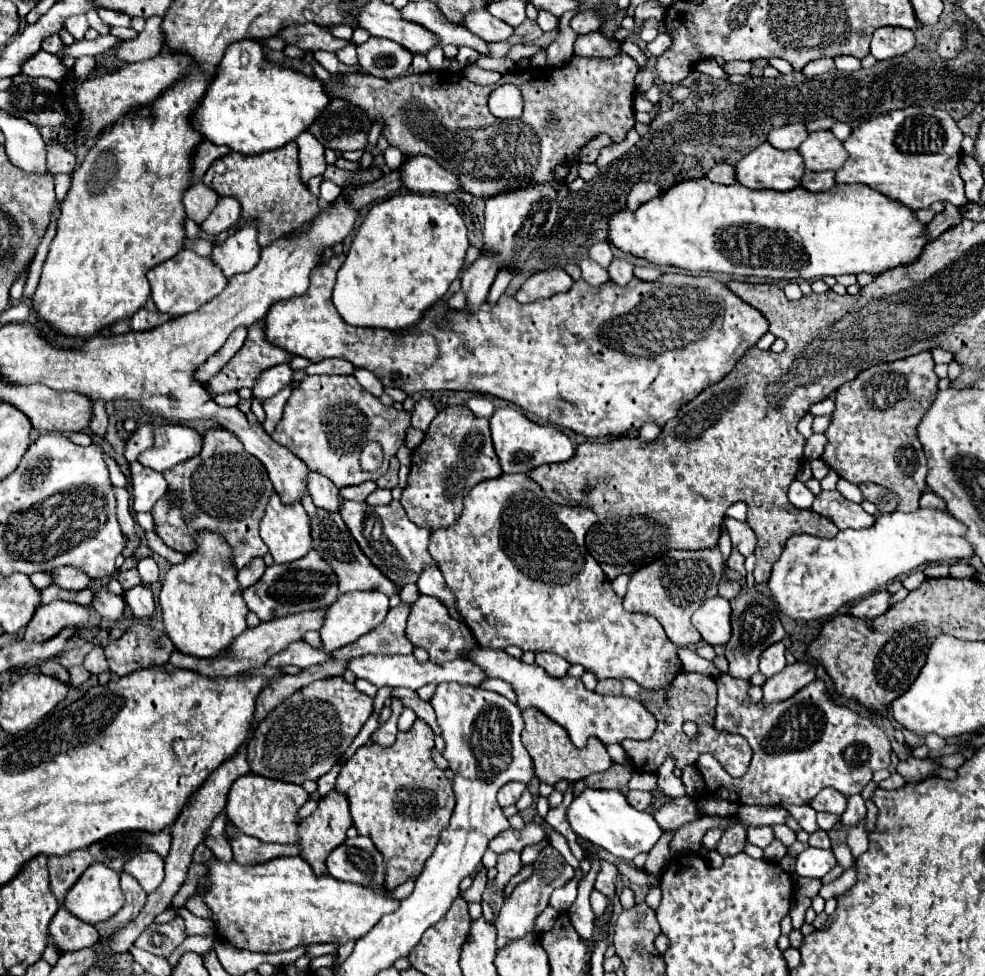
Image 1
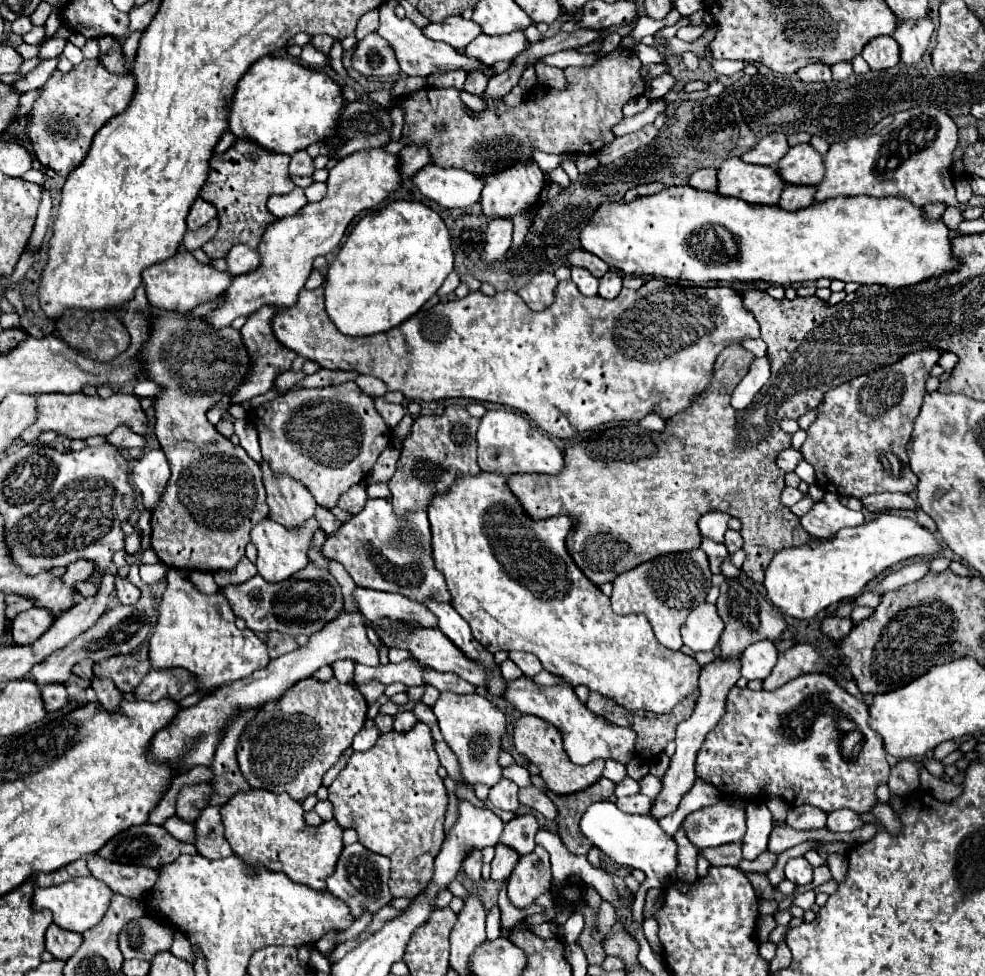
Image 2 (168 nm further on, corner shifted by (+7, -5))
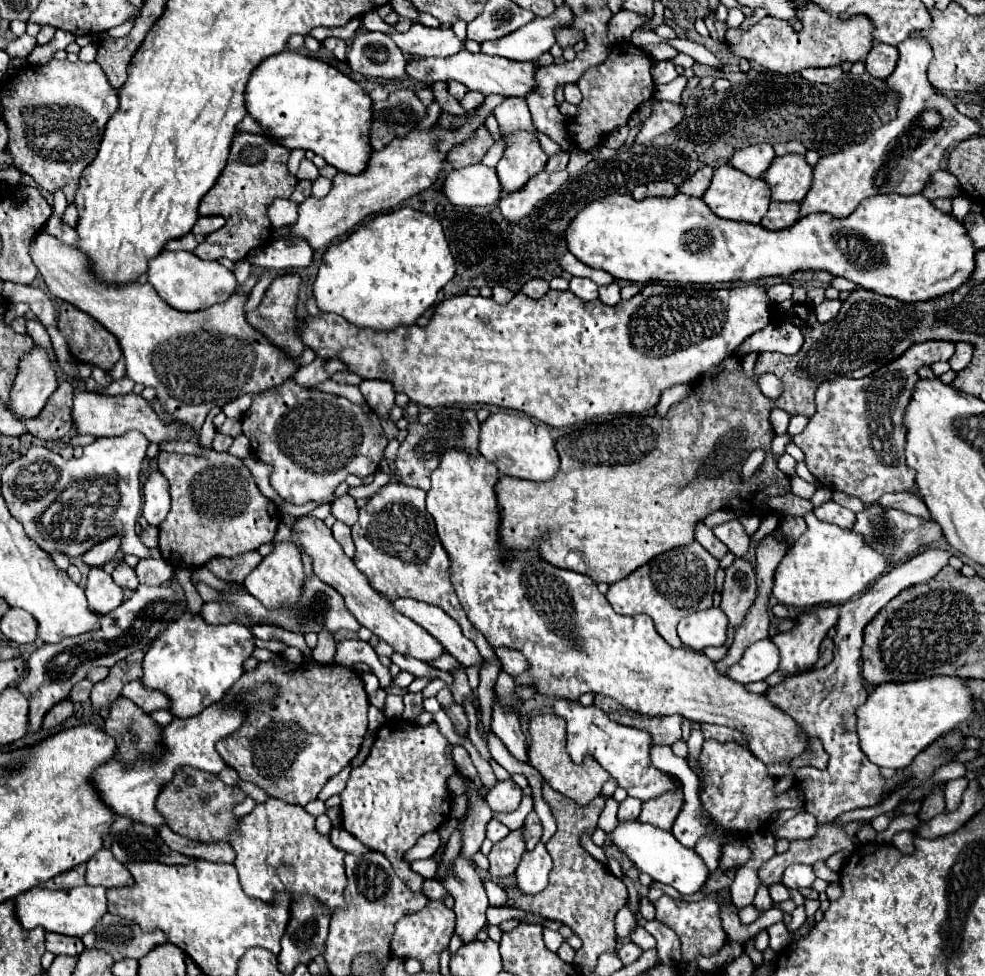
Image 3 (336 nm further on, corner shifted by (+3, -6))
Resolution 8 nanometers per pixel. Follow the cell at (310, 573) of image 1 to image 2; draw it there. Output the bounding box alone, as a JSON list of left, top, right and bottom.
[222,566,342,636]

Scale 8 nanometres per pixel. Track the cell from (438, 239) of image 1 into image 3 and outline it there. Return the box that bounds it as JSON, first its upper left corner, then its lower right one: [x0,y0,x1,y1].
[314,207,456,331]

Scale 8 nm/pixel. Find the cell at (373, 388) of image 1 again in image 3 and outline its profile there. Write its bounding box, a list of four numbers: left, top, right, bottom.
[360,381,398,441]

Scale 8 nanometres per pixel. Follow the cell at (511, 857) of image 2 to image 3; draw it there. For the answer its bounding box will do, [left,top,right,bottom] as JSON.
[488,831,526,877]

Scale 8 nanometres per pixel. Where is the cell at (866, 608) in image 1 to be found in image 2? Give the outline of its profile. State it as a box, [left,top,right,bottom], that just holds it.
[820,616,852,642]

